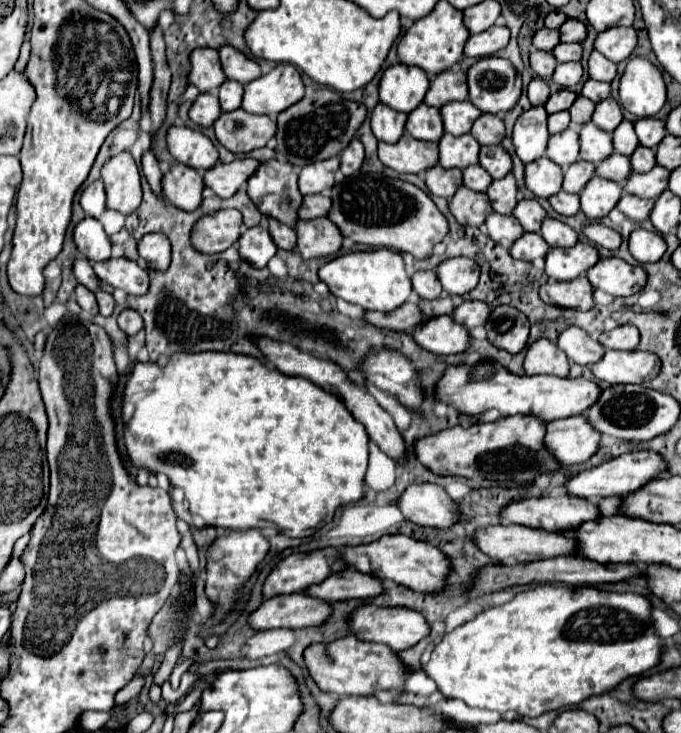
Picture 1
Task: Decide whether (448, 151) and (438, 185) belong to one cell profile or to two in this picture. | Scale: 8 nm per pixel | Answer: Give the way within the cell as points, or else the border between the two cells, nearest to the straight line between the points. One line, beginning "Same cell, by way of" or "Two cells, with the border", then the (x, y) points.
Two cells, with the border (439, 164), (445, 167), (445, 169), (459, 168), (460, 170), (462, 170)

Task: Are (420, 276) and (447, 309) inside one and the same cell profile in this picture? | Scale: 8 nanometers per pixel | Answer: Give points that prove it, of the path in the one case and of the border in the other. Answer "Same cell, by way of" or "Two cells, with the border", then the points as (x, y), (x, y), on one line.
Two cells, with the border (417, 299), (432, 301), (433, 299), (438, 299), (440, 297), (443, 297), (444, 295)

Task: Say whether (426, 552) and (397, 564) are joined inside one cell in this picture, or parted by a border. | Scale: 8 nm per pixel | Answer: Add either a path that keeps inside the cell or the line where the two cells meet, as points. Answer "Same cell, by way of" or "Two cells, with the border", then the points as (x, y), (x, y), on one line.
Same cell, by way of (407, 562)

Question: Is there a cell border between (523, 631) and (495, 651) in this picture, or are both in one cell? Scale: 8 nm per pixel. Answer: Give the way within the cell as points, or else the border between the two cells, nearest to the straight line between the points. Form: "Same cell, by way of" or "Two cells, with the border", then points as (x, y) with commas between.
Same cell, by way of (509, 645)

